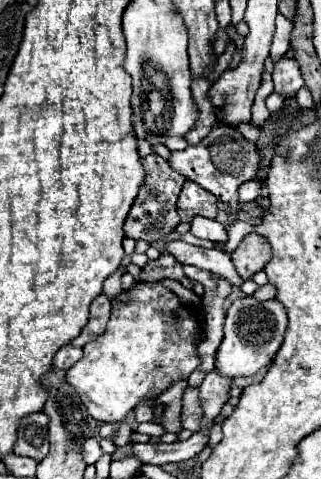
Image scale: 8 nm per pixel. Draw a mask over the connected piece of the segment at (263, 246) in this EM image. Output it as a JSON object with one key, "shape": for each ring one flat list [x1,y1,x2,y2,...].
{"shape":[[251,232,251,234,247,234,241,240,241,244,237,246,237,250,231,254,231,260,233,260,235,270,247,280,255,272,263,270,263,266,267,264,269,256,271,256,269,242,263,236]]}

